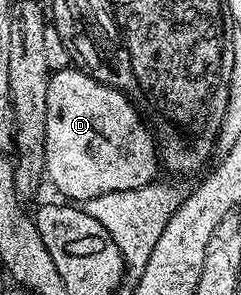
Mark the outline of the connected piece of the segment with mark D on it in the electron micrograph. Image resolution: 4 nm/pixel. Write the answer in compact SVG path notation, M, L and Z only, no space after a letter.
M65 68L57 70L49 77L48 91L46 92L46 148L44 149L44 173L47 181L53 182L62 193L65 199L73 203L82 204L91 198L97 198L110 192L122 192L123 190L137 190L143 186L149 185L157 177L156 166L158 170L158 146L154 141L154 134L146 127L140 126L140 118L132 111L133 103L121 91L109 88L102 84L96 78L92 78L85 70L79 68Z

